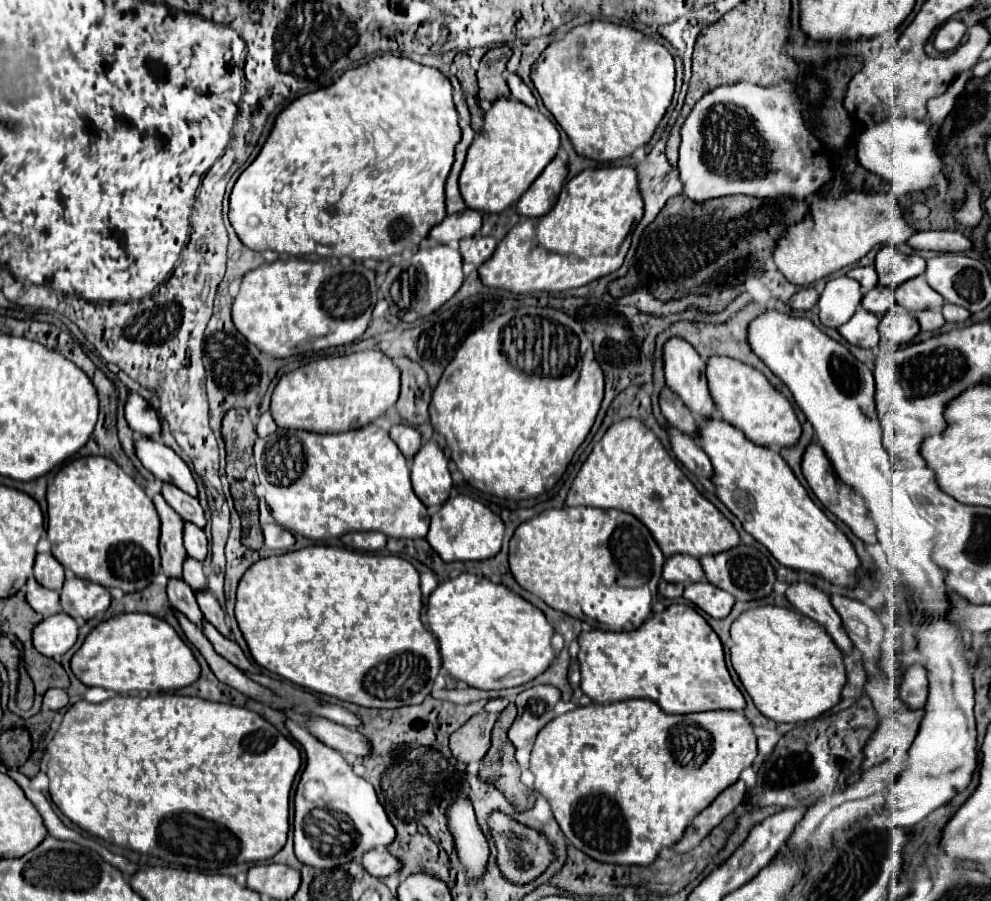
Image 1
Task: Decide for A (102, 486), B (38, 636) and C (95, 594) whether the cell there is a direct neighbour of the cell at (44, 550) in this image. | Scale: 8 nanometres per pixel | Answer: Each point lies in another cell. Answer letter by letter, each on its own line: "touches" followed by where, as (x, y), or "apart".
A: touches (51, 553)
B: apart
C: touches (62, 584)

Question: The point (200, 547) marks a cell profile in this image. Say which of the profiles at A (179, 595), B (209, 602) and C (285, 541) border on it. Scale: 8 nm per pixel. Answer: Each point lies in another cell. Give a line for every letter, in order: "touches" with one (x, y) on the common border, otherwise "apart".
A: apart
B: apart
C: apart

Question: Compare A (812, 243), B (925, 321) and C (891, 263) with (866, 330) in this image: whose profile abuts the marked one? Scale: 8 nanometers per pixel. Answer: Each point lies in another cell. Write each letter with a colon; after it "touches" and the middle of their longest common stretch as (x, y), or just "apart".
A: apart
B: apart
C: apart

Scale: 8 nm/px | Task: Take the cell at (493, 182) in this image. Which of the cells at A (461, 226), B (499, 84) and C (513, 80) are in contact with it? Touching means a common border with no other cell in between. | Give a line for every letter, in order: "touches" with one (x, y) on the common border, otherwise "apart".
A: touches (474, 209)
B: touches (500, 97)
C: touches (522, 102)

